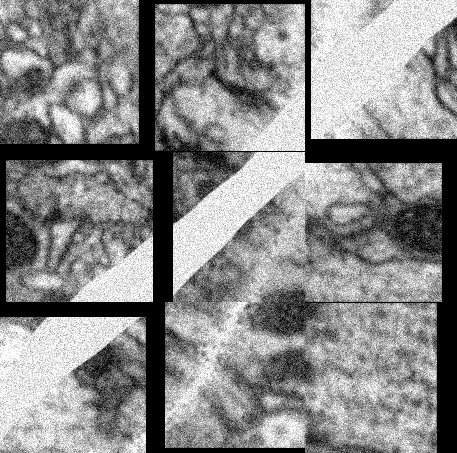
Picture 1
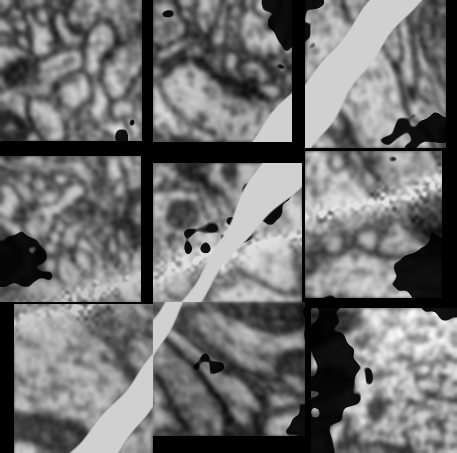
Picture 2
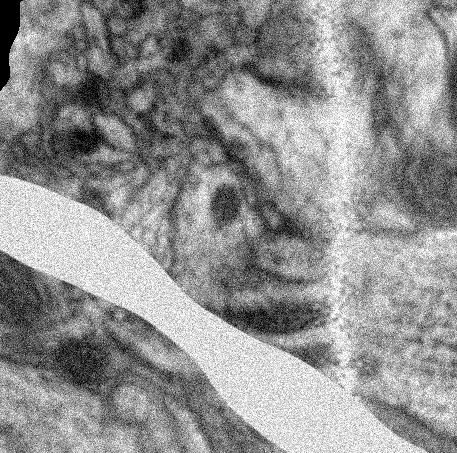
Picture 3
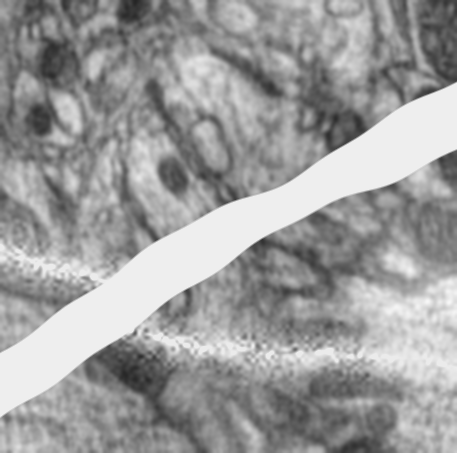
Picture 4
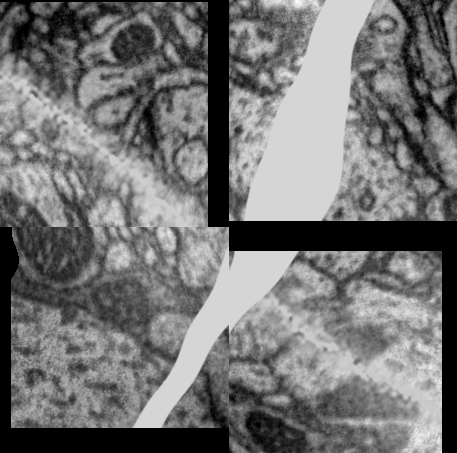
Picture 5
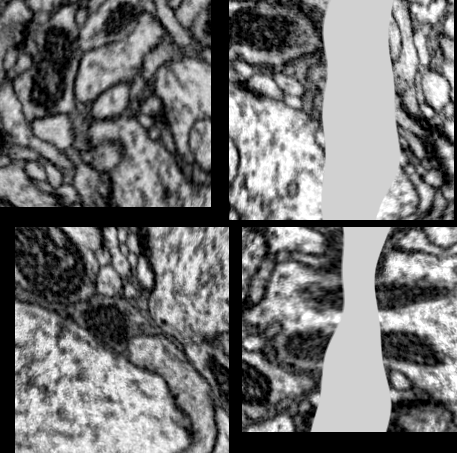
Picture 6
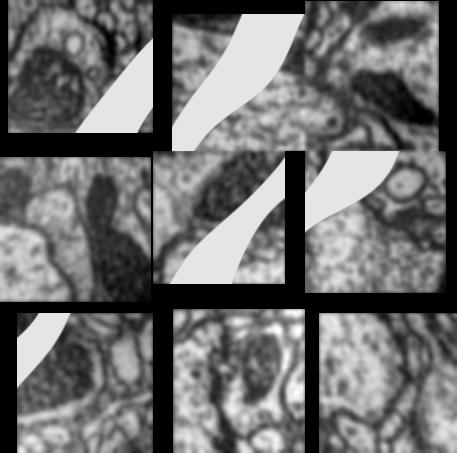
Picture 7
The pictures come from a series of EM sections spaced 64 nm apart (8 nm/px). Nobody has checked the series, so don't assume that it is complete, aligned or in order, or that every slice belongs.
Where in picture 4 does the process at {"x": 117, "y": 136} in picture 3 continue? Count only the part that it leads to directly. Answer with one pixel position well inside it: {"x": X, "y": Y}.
{"x": 70, "y": 112}

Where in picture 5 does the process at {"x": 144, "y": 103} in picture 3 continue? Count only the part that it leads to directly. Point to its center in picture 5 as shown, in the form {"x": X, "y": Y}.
{"x": 103, "y": 82}

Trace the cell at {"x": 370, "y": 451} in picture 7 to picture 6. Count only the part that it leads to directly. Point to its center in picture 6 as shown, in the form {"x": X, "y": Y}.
{"x": 282, "y": 233}

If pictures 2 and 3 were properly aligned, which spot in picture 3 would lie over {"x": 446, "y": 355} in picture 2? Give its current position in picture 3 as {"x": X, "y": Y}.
{"x": 433, "y": 317}

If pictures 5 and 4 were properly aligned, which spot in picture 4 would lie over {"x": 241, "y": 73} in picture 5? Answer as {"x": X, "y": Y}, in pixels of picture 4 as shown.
{"x": 239, "y": 54}

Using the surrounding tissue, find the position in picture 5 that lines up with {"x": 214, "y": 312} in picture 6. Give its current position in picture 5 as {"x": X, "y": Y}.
{"x": 256, "y": 340}

